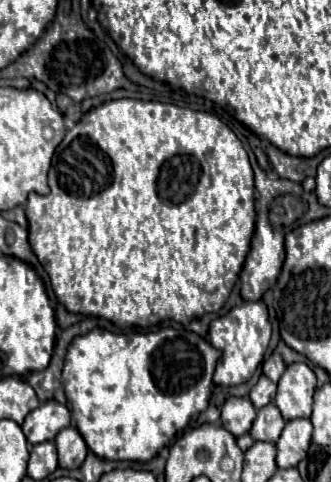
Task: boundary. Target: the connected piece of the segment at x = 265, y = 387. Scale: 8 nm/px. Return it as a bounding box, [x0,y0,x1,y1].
[249,376,277,408]

